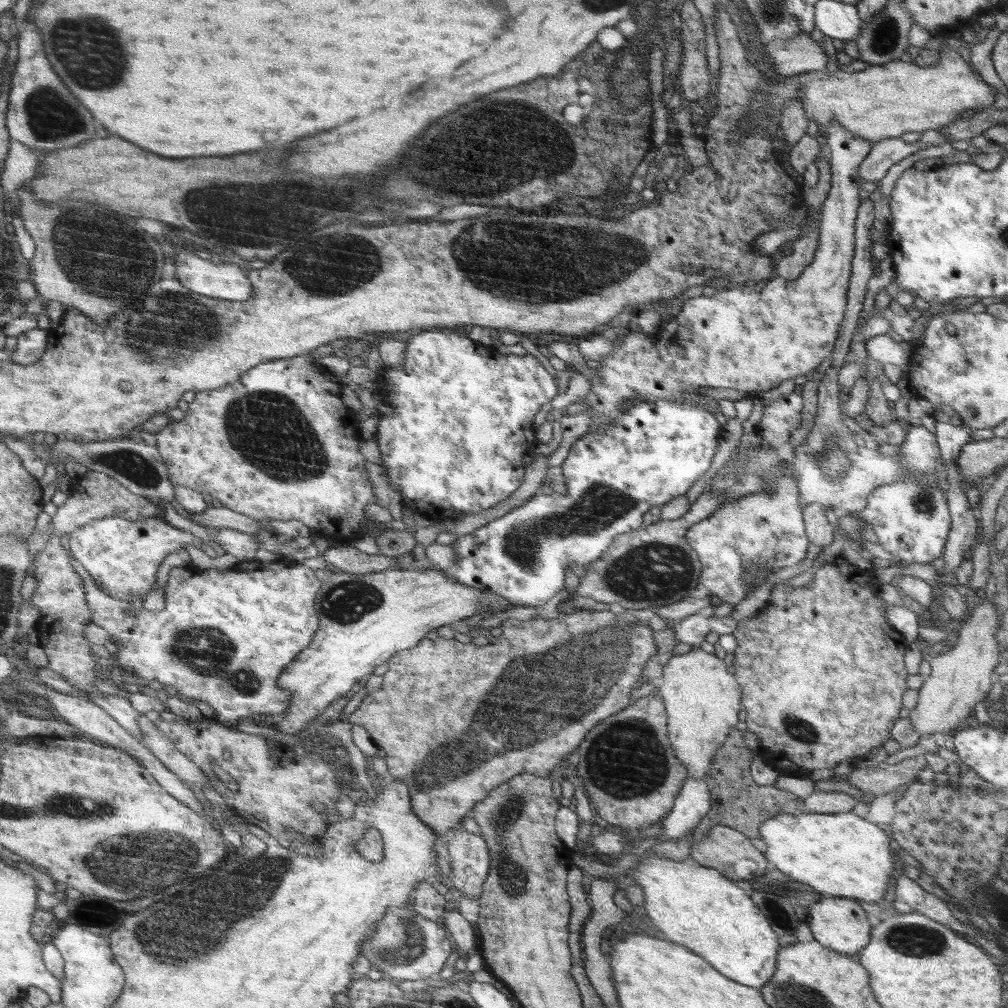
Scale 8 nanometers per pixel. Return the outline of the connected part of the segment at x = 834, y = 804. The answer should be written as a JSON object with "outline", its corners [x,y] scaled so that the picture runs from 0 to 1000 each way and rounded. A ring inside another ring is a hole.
{"outline":[[[810,784],[797,795],[796,806],[813,808],[841,806],[851,797],[849,793],[839,787],[815,784]]]}

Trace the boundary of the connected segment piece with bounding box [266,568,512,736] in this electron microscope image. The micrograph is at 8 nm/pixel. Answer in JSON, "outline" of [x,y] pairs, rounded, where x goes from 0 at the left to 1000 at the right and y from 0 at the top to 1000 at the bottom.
{"outline":[[[389,563],[372,568],[361,569],[326,566],[323,574],[324,577],[317,581],[312,594],[312,603],[313,604],[316,613],[316,624],[310,632],[307,642],[297,648],[296,653],[294,653],[292,657],[284,663],[277,675],[278,682],[281,682],[289,687],[289,698],[286,700],[284,705],[280,706],[280,708],[276,708],[273,714],[268,714],[264,717],[265,719],[273,721],[273,723],[280,726],[280,728],[286,728],[286,730],[292,730],[292,728],[295,728],[298,724],[302,724],[302,722],[306,720],[306,716],[308,716],[308,714],[312,715],[312,712],[314,712],[316,708],[327,706],[326,703],[328,703],[328,697],[339,691],[339,688],[343,688],[343,687],[351,681],[351,677],[353,677],[353,675],[357,675],[357,673],[365,671],[365,669],[367,669],[367,665],[371,665],[373,661],[383,658],[389,650],[395,649],[396,646],[412,642],[413,639],[422,633],[422,629],[426,625],[429,625],[429,623],[434,624],[435,622],[442,619],[450,621],[454,616],[466,613],[472,607],[488,607],[491,610],[495,610],[497,607],[500,607],[500,603],[502,603],[502,601],[508,600],[506,595],[503,595],[502,592],[495,591],[494,588],[484,586],[484,584],[481,583],[470,583],[467,580],[458,579],[455,575],[453,575],[452,578],[444,576],[444,574],[438,570],[438,566],[433,566],[433,564],[428,563],[415,565],[408,563]]]}

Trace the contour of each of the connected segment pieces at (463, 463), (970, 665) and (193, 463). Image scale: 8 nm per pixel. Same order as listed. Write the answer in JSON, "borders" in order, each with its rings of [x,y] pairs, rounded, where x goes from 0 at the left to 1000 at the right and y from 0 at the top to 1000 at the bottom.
{"borders":[[[[427,326],[422,328],[412,328],[411,330],[399,334],[402,338],[402,350],[398,362],[382,365],[375,370],[373,384],[380,389],[379,399],[389,405],[387,413],[379,412],[375,425],[373,425],[373,440],[375,441],[377,456],[379,456],[379,465],[384,472],[386,481],[398,490],[400,504],[410,504],[415,509],[420,508],[429,511],[434,515],[450,516],[460,511],[472,510],[478,507],[484,507],[488,503],[494,502],[499,496],[506,494],[514,482],[518,482],[520,466],[518,466],[518,454],[520,450],[529,450],[534,440],[532,431],[530,430],[530,413],[534,411],[536,403],[542,399],[547,399],[552,393],[552,381],[548,373],[536,363],[534,355],[530,355],[527,350],[522,350],[516,355],[506,355],[507,351],[494,351],[488,347],[488,343],[474,343],[474,339],[468,339],[468,336],[458,334],[451,326]]],[[[975,588],[973,591],[974,597],[961,608],[942,645],[924,651],[925,669],[918,672],[917,680],[911,685],[911,697],[902,711],[912,732],[922,728],[942,728],[940,724],[950,722],[950,718],[964,706],[964,700],[976,694],[984,681],[982,671],[990,659],[990,609],[986,597]]],[[[302,351],[290,355],[272,356],[258,360],[256,364],[249,365],[239,376],[218,387],[202,388],[195,391],[193,398],[189,400],[186,414],[179,419],[167,422],[155,432],[163,459],[167,461],[170,477],[174,482],[187,482],[200,488],[206,488],[216,500],[222,500],[243,510],[252,516],[266,519],[268,515],[287,517],[295,516],[301,518],[306,524],[318,529],[319,533],[327,534],[332,540],[347,540],[362,532],[367,532],[370,525],[367,520],[371,519],[361,513],[361,503],[372,499],[370,482],[366,472],[361,466],[361,452],[355,448],[355,440],[359,438],[353,429],[355,421],[354,411],[347,405],[343,405],[337,397],[337,381],[329,371],[323,367],[315,367],[310,359],[302,355]]]]}

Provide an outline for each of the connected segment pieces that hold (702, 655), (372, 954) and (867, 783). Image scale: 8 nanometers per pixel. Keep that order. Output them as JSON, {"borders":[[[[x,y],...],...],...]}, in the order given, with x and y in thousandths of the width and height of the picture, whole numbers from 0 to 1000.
{"borders":[[[[688,642],[682,648],[668,651],[659,661],[652,685],[663,707],[666,741],[682,762],[683,771],[699,774],[710,743],[732,716],[732,708],[736,708],[734,692],[737,688],[728,672],[720,665],[716,654],[710,653],[701,642]]],[[[405,896],[405,899],[385,901],[375,919],[372,928],[359,938],[359,948],[367,952],[369,961],[377,962],[381,970],[392,974],[409,972],[417,977],[434,971],[442,950],[448,946],[442,923],[434,914],[417,909]]],[[[913,748],[883,760],[849,760],[846,766],[836,773],[856,786],[853,792],[855,796],[864,797],[870,790],[887,787],[890,781],[897,782],[908,777],[911,774],[911,766],[919,759],[918,749]]]]}

